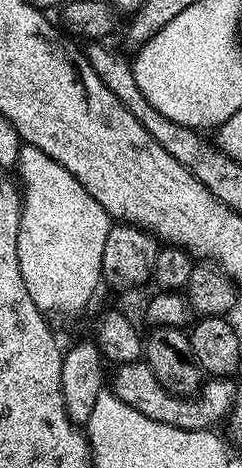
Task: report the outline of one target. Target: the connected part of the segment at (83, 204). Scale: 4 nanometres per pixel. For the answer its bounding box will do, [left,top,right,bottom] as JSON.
[17,144,109,316]

